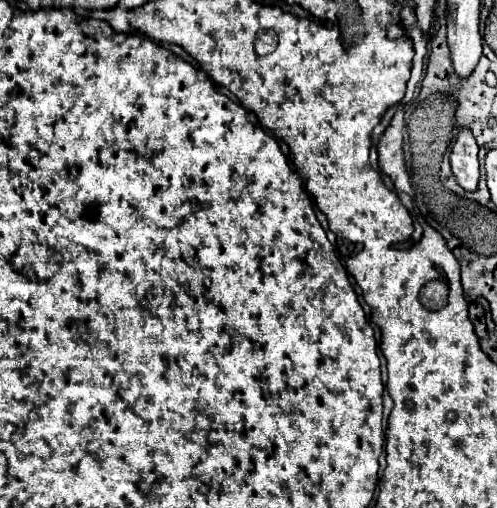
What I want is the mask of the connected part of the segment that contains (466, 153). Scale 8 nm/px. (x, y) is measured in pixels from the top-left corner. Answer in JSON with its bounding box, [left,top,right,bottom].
[450,128,480,192]

